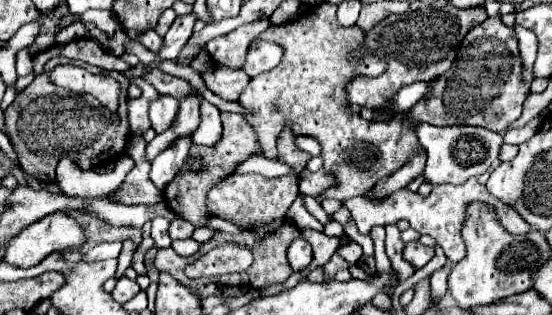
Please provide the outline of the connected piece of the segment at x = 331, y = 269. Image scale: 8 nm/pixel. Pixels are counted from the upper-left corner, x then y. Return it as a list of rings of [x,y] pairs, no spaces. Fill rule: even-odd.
[[[338,253],[332,255],[332,259],[322,267],[324,269],[324,279],[334,279],[334,275],[340,271],[340,269],[350,269],[350,263],[346,259],[342,259]]]

